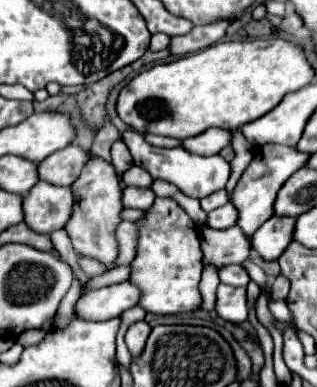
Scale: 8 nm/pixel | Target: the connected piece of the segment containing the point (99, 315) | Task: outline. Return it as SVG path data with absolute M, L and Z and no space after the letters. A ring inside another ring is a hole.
M125 281L81 295L75 303L75 315L85 321L107 321L119 317L121 311L137 305L137 301L139 293Z

